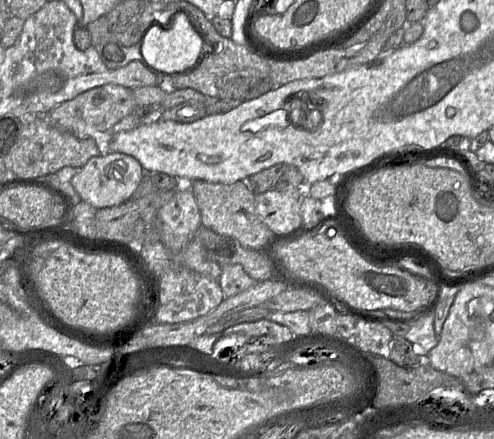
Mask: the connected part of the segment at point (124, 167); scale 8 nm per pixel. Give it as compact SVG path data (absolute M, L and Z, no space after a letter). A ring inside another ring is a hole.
M108 152L90 158L77 171L71 183L82 201L100 209L118 206L131 199L144 179L145 173L140 162L134 157L119 152Z

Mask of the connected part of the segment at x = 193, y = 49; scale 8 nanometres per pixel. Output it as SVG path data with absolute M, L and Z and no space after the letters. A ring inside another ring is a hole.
M181 14L174 16L172 24L166 29L152 27L145 33L139 45L144 60L157 74L177 74L197 66L202 55L209 52L210 42L202 39L189 18Z

